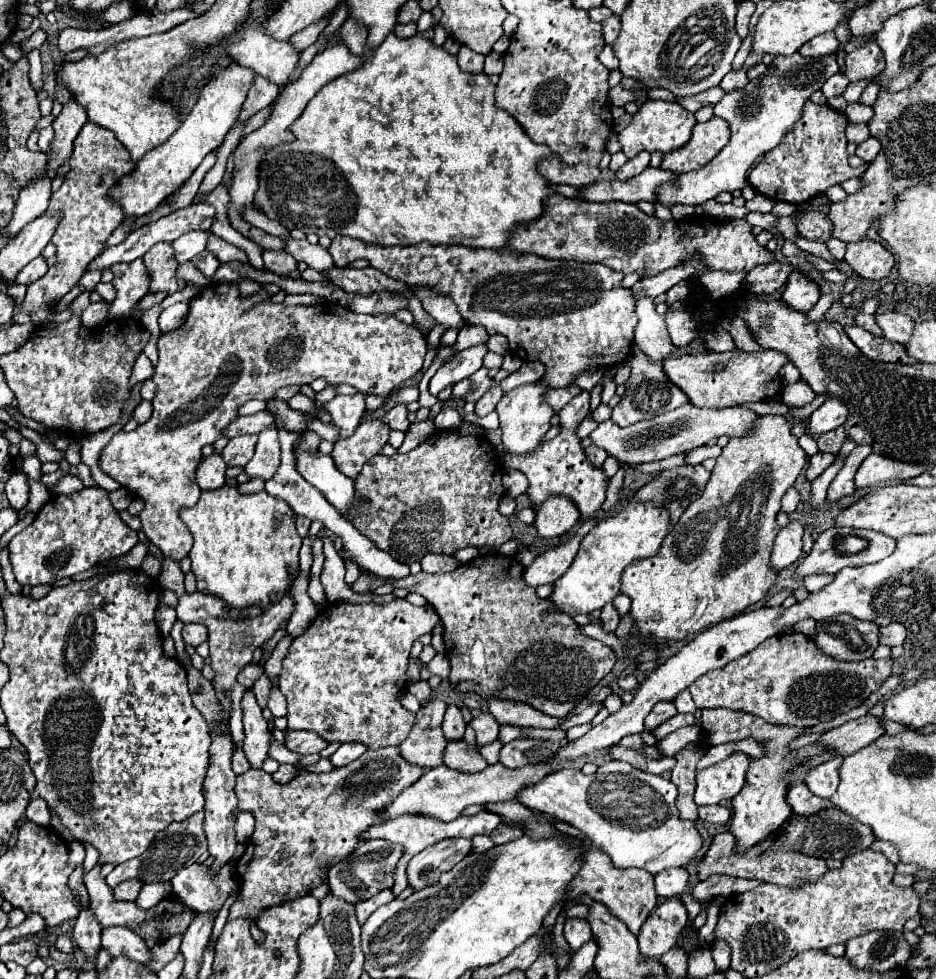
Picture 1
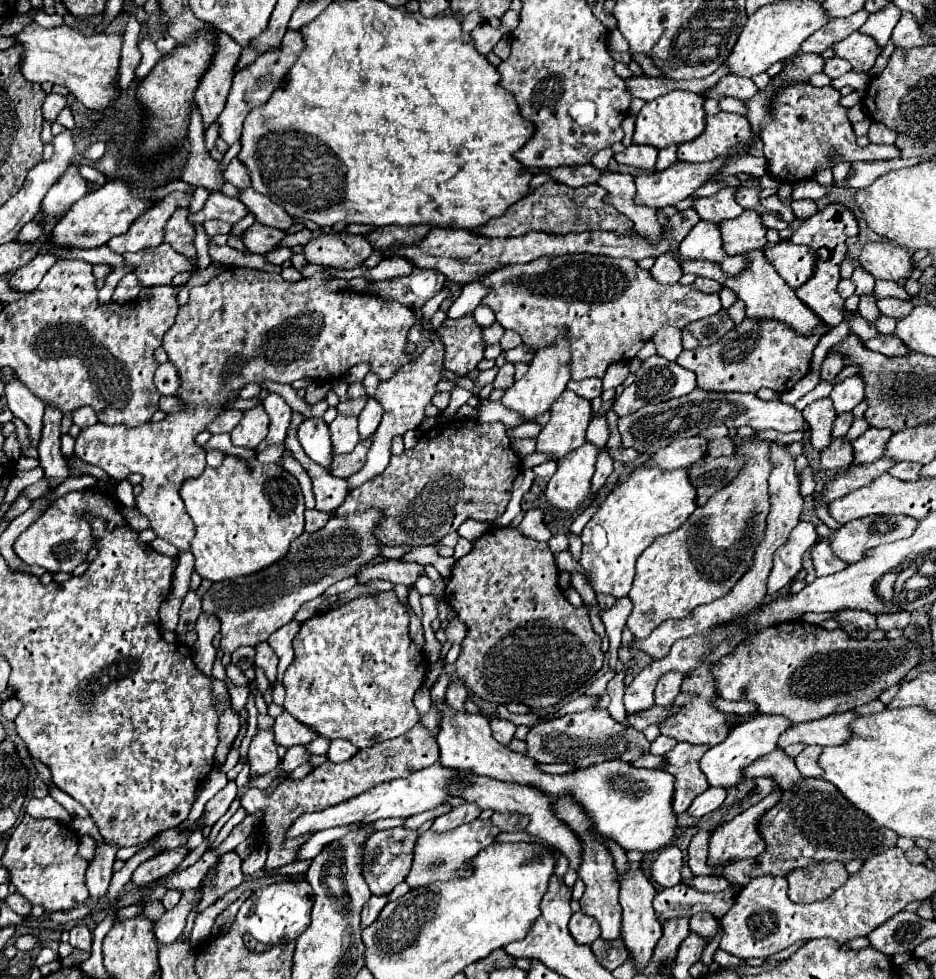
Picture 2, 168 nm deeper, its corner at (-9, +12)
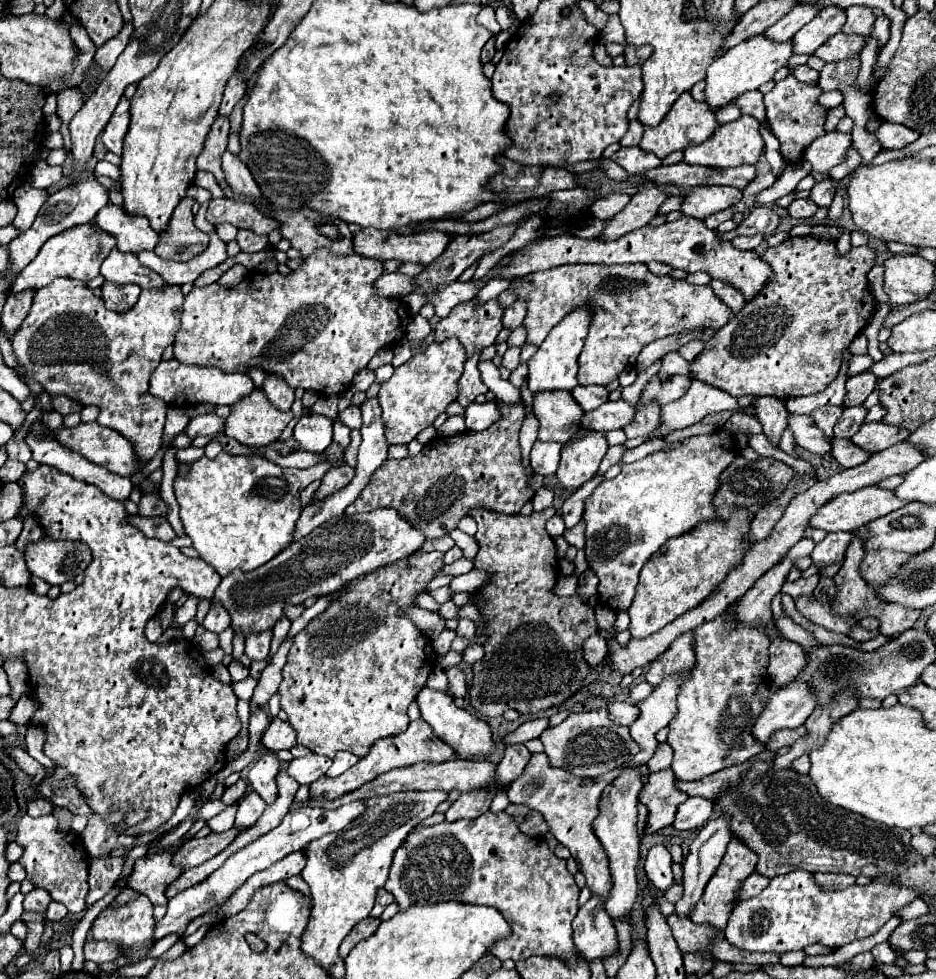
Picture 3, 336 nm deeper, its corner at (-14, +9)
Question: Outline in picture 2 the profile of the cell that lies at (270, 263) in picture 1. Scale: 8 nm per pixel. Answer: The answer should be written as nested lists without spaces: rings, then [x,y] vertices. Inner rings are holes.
[[[255,222],[251,228],[245,230],[245,248],[249,252],[257,252],[257,254],[265,254],[269,250],[275,250],[279,246],[279,242],[285,238],[287,234],[277,230],[277,228],[271,228],[271,226],[263,226],[259,222]]]

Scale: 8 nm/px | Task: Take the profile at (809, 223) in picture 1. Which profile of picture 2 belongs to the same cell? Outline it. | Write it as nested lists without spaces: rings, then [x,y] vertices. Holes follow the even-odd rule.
[[[795,200],[791,204],[791,208],[793,208],[795,216],[801,218],[801,220],[807,220],[807,218],[811,218],[811,214],[819,212],[819,208],[817,208],[817,204],[813,200]]]

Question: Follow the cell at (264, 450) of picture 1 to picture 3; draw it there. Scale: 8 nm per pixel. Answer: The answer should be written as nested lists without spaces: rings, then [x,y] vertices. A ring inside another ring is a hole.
[[[266,373],[266,379],[264,379],[264,385],[262,385],[266,397],[270,399],[270,403],[280,409],[280,411],[288,411],[294,403],[294,389],[288,387],[288,383],[282,379],[282,377],[276,377],[276,375],[270,375]]]

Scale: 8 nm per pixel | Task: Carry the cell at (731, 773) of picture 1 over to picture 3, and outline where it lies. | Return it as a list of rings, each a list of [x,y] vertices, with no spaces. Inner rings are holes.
[[[792,681],[790,685],[776,689],[766,709],[758,717],[752,733],[756,739],[766,743],[768,737],[778,729],[804,725],[814,707],[816,693],[812,693],[812,687],[804,685],[802,681]]]

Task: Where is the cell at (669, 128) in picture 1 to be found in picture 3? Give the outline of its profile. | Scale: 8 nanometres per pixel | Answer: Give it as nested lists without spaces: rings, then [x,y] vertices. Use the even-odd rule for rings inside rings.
[[[686,91],[686,93],[682,93],[678,97],[678,101],[672,105],[672,109],[660,121],[658,127],[644,129],[644,137],[640,141],[640,149],[644,149],[648,153],[654,153],[656,157],[664,159],[672,151],[684,151],[690,145],[704,143],[714,133],[716,127],[718,127],[718,121],[714,117],[714,113],[708,109],[708,105],[706,103],[700,103],[700,101],[694,101],[692,95]]]

